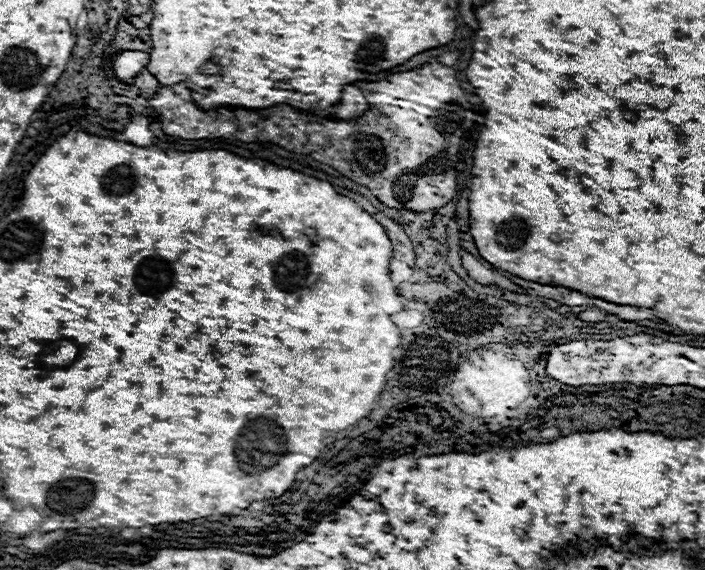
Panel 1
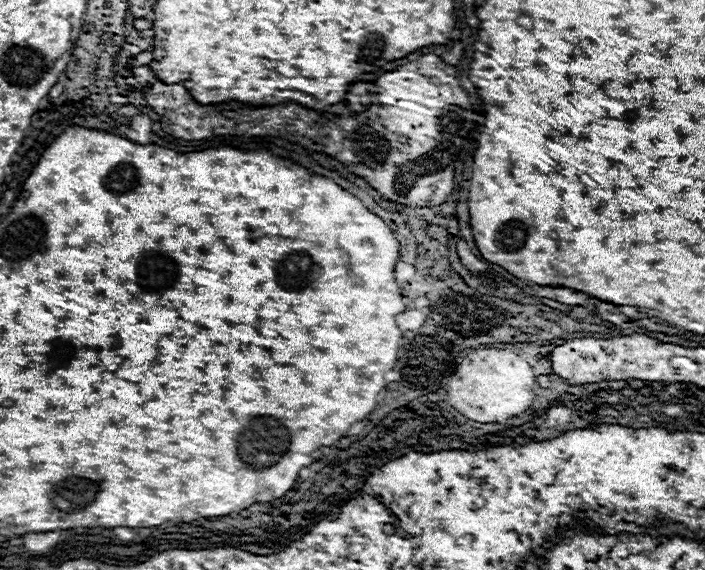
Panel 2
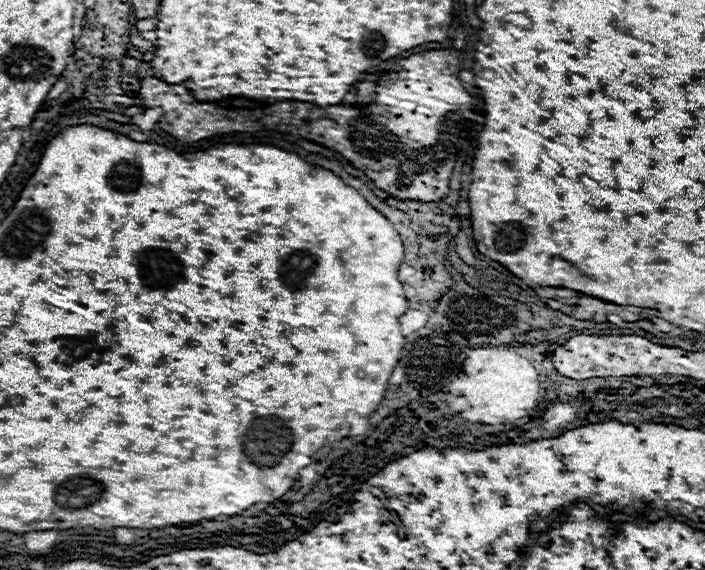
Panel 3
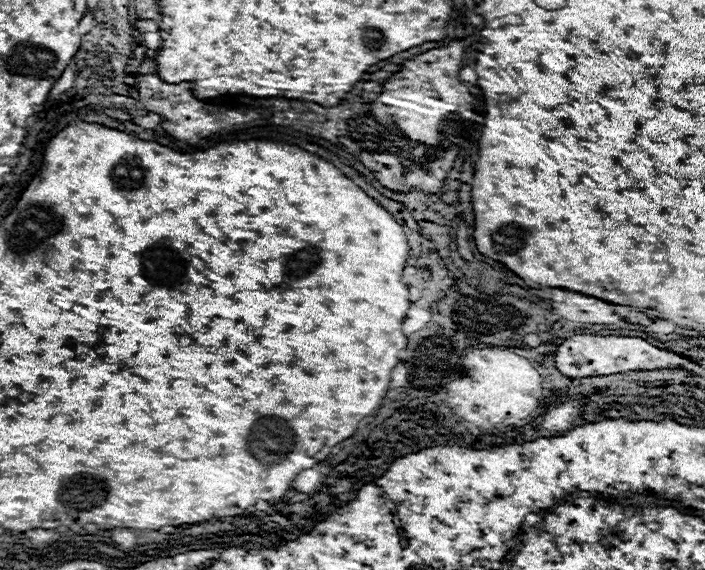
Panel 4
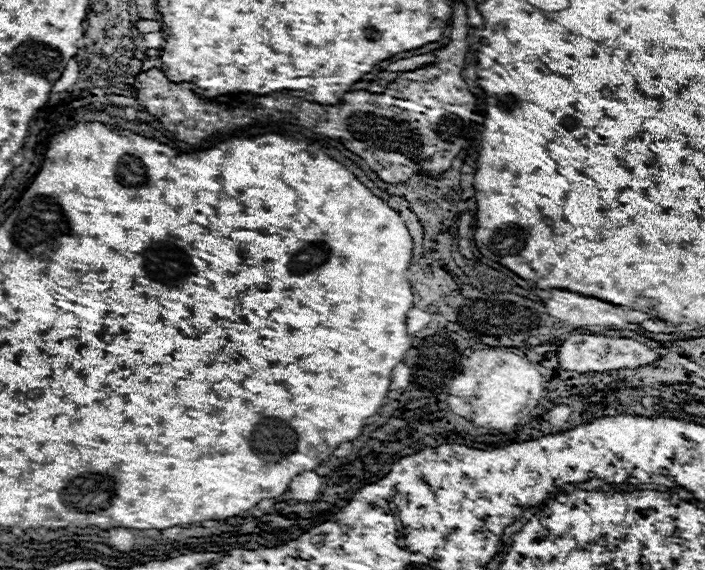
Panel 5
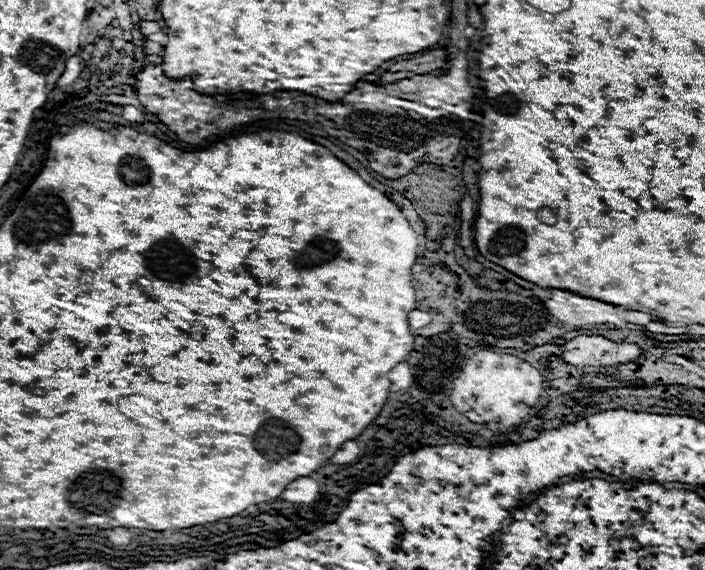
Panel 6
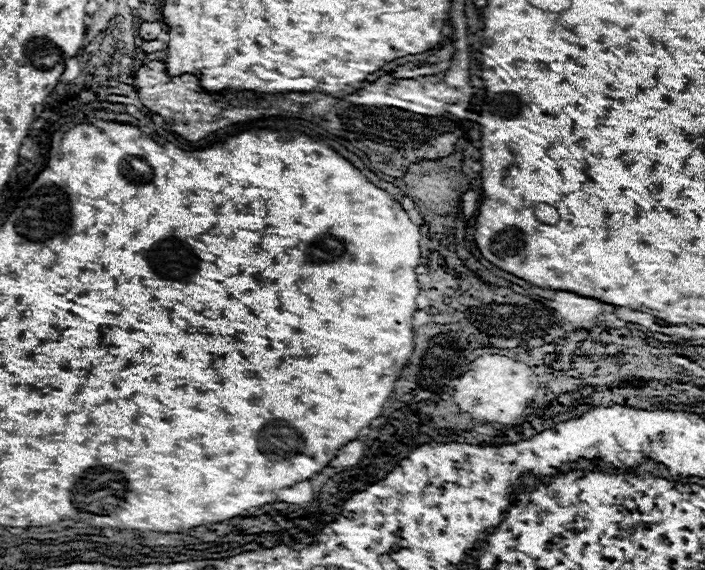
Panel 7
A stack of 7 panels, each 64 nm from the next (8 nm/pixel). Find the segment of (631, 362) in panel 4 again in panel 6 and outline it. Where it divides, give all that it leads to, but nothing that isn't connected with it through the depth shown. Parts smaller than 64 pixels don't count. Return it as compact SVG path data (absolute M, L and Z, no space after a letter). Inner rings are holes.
M576 336L564 344L562 360L570 366L614 366L640 360L642 350L628 342L612 342L604 336Z

